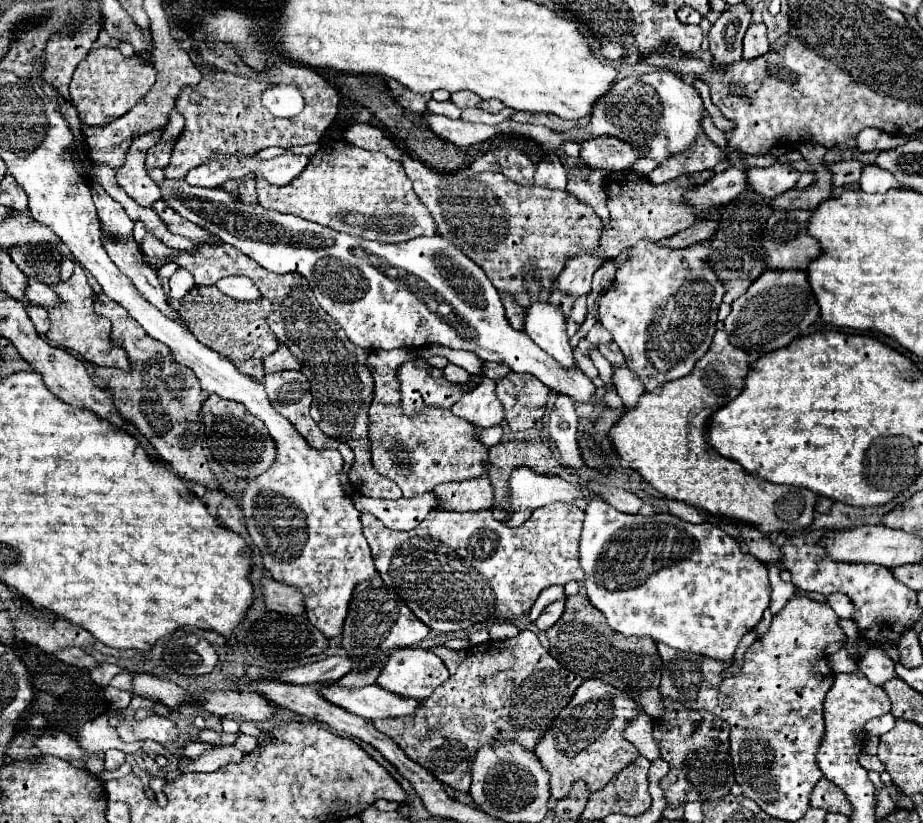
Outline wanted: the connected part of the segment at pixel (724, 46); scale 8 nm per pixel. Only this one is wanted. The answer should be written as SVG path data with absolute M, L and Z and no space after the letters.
M743 3L731 5L721 17L713 23L707 39L709 51L713 55L713 67L733 65L741 61L743 53L743 35L751 23L751 13Z

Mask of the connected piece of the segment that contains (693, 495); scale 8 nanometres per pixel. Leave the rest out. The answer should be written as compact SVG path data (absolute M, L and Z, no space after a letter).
M719 329L713 337L711 349L697 361L697 367L687 377L681 377L677 381L669 381L653 393L643 393L637 407L629 413L625 413L611 429L609 437L613 445L617 447L625 467L635 469L641 473L645 481L649 481L661 495L683 501L699 511L707 511L713 515L737 519L743 523L749 523L757 527L763 533L773 531L803 531L803 527L809 527L815 513L817 495L809 489L791 487L791 485L775 485L763 479L757 479L749 475L745 469L739 467L737 461L721 457L717 451L711 449L711 445L705 441L705 429L709 417L717 411L717 407L723 407L725 403L731 403L745 387L745 377L749 373L751 357L733 347L727 339L727 333Z

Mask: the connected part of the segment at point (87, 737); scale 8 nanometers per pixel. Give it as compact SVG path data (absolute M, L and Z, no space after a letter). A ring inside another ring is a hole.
M97 717L93 721L87 721L77 735L79 747L85 751L109 751L109 749L119 749L123 753L137 753L143 749L145 741L135 741L135 743L125 743L121 741L119 733L115 727L109 725L109 719Z

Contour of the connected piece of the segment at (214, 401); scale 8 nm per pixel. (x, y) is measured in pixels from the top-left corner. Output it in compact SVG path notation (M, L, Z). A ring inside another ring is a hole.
M209 395L209 399L203 403L201 417L205 427L203 431L205 431L207 447L213 453L215 461L219 461L223 469L227 469L229 473L249 479L261 475L265 469L269 469L275 463L277 445L273 443L273 437L269 435L261 419L251 415L241 403L221 399L219 395Z

